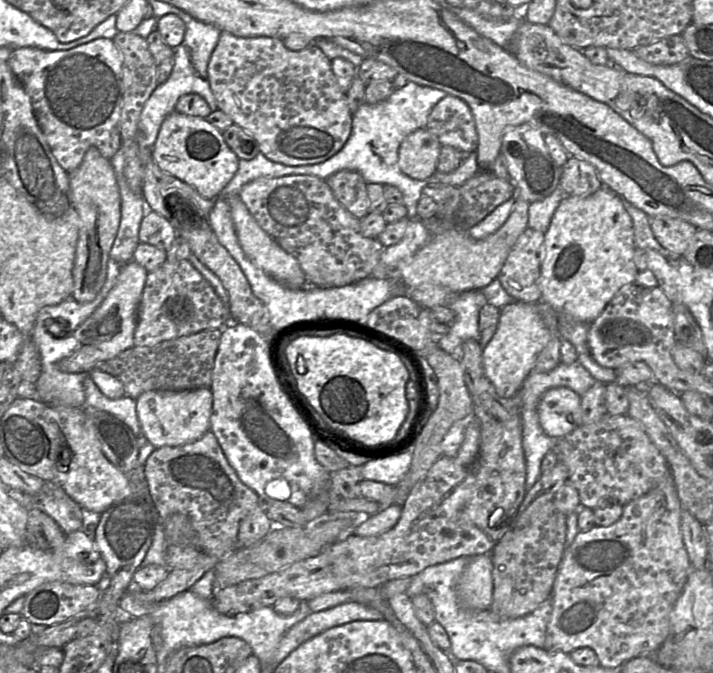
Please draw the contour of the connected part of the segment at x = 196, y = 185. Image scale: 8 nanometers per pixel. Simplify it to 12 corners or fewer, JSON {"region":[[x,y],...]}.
{"region":[[175,110],[152,147],[158,167],[217,198],[238,157],[205,118]]}

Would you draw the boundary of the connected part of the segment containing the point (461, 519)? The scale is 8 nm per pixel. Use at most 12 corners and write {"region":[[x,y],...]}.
{"region":[[521,413],[442,455],[387,532],[225,587],[225,615],[490,553],[528,491]]}

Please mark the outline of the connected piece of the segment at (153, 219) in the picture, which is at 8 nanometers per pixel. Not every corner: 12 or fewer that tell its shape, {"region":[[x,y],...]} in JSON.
{"region":[[147,210],[139,242],[168,250],[177,233],[158,213]]}

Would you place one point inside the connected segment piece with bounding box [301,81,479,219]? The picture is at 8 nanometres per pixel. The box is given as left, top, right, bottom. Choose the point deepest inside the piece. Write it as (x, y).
(378, 130)

